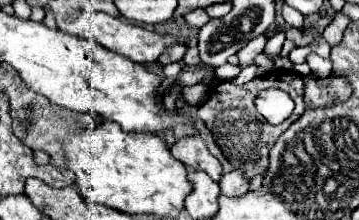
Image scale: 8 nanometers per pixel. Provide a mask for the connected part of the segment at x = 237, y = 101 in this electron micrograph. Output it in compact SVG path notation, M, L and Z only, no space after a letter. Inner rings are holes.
M273 71L271 75L263 77L263 79L253 79L245 85L231 85L231 83L219 83L219 85L213 85L211 87L211 95L209 95L209 101L205 105L199 107L197 115L205 121L205 125L211 129L211 133L215 135L215 141L217 145L221 147L221 151L225 153L225 157L229 159L229 163L235 167L235 169L243 169L249 177L255 177L257 173L263 173L267 171L267 165L269 165L269 149L273 145L273 141L295 121L303 115L305 111L305 105L303 105L303 79L291 71ZM269 87L275 87L275 89L283 89L291 95L291 99L295 101L295 111L293 115L283 121L281 125L273 127L273 125L267 125L265 121L261 119L255 119L255 105L253 105L253 99L257 97L257 93L261 89L269 89Z

